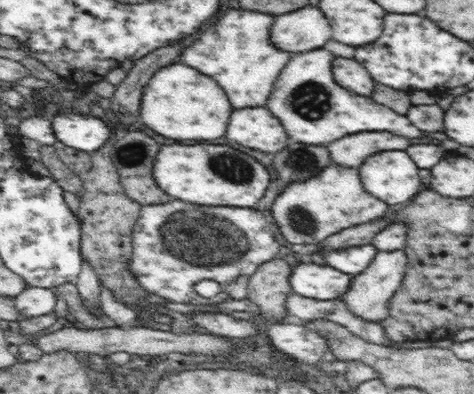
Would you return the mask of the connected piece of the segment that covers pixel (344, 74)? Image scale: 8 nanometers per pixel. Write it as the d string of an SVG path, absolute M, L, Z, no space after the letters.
M335 57L332 60L332 74L336 83L350 92L366 97L374 92L375 80L354 58Z

